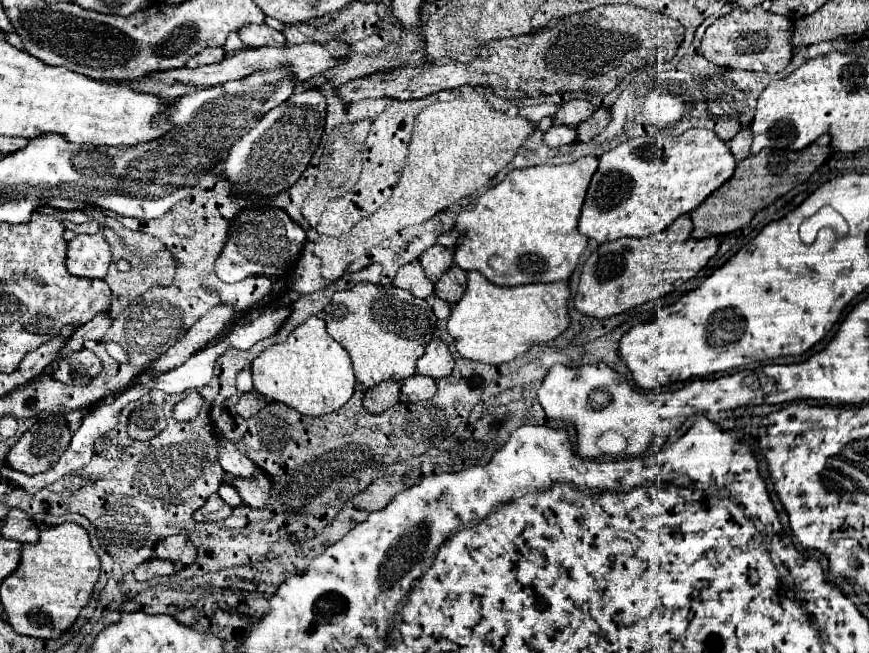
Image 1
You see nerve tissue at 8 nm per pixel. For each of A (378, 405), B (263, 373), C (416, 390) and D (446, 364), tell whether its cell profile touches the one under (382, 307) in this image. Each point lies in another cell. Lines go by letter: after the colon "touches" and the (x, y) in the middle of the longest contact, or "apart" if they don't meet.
A: touches (381, 382)
B: touches (342, 346)
C: touches (408, 377)
D: touches (422, 353)

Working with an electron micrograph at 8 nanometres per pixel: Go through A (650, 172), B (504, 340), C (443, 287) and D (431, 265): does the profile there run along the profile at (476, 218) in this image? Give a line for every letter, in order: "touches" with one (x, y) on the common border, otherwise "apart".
A: touches (583, 201)
B: touches (510, 285)
C: touches (460, 267)
D: touches (452, 256)

